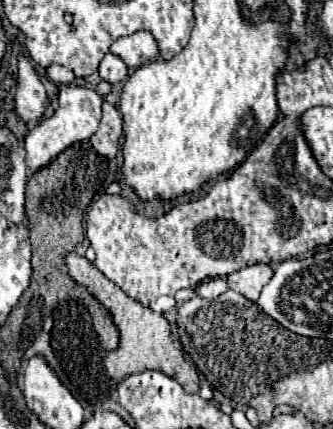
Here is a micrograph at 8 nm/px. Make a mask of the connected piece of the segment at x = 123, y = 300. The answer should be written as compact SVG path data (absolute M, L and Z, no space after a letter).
M71 252L67 256L67 268L69 268L69 276L75 282L83 284L111 312L115 326L119 328L119 338L121 338L119 348L113 352L107 352L105 356L105 370L110 379L120 381L143 370L161 370L167 376L175 378L185 388L185 392L189 394L199 392L201 380L199 380L197 368L193 362L187 362L185 356L175 348L173 336L171 336L171 324L167 322L163 314L153 312L151 308L139 304L137 300L121 292L121 288L117 288L95 264L91 264L85 256L79 256L77 252Z

